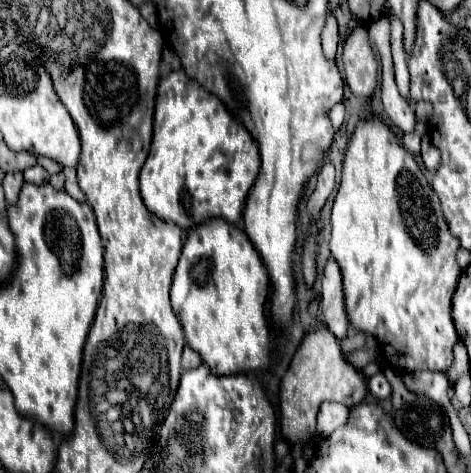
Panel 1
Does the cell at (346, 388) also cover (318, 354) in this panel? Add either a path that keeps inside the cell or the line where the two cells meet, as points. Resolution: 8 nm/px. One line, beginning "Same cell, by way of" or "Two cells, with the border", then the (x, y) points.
Same cell, by way of (329, 374)

